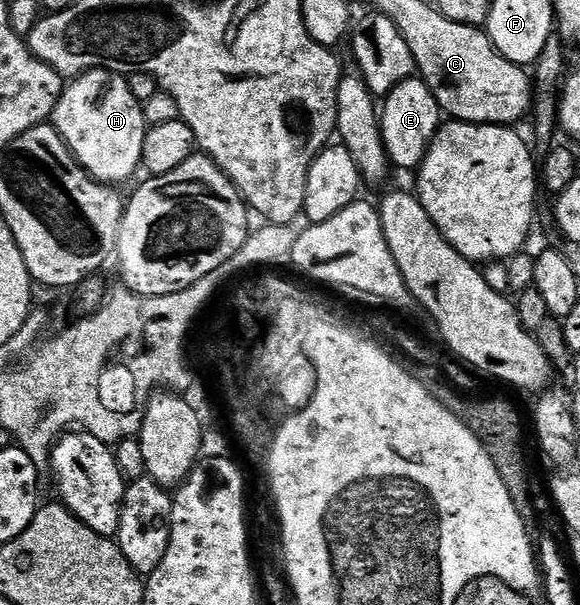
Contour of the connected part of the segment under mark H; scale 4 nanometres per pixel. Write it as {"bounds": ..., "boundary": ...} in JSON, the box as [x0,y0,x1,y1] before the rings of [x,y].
{"bounds":[52,69,148,187],"boundary":[[[91,69],[81,77],[73,78],[63,88],[54,108],[52,124],[67,147],[73,151],[75,159],[95,181],[118,187],[121,186],[121,181],[126,181],[134,172],[139,172],[142,164],[144,135],[148,128],[142,106],[143,102],[132,95],[129,80],[123,74],[113,73],[111,69]]]}

